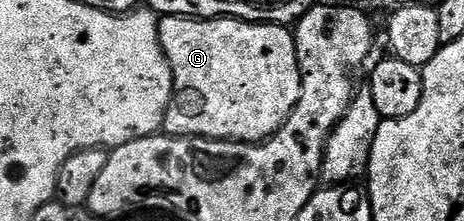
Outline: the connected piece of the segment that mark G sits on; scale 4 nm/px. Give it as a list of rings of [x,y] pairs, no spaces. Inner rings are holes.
[[[163,16],[159,22],[159,37],[165,50],[165,58],[169,58],[173,70],[173,92],[169,102],[169,110],[165,110],[162,131],[169,136],[190,136],[200,140],[236,140],[242,144],[258,144],[261,140],[269,140],[281,130],[283,123],[291,116],[293,106],[301,98],[303,76],[299,72],[299,63],[295,53],[295,37],[290,27],[281,24],[257,24],[250,20],[235,20],[232,16],[224,16],[213,20],[192,18],[190,16]]]

